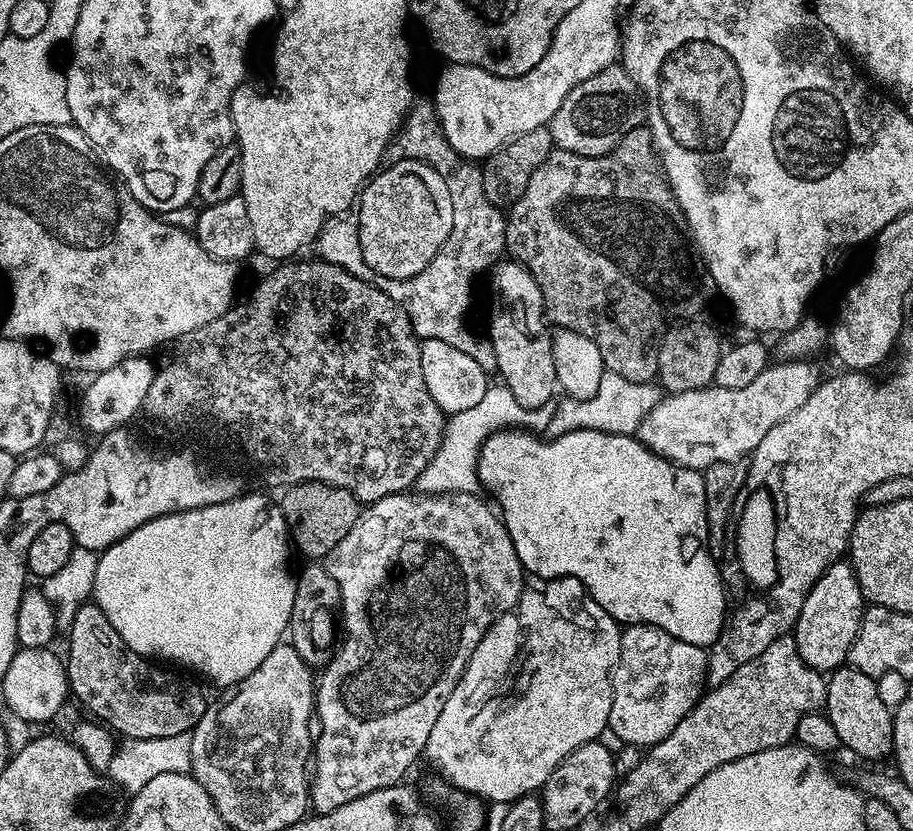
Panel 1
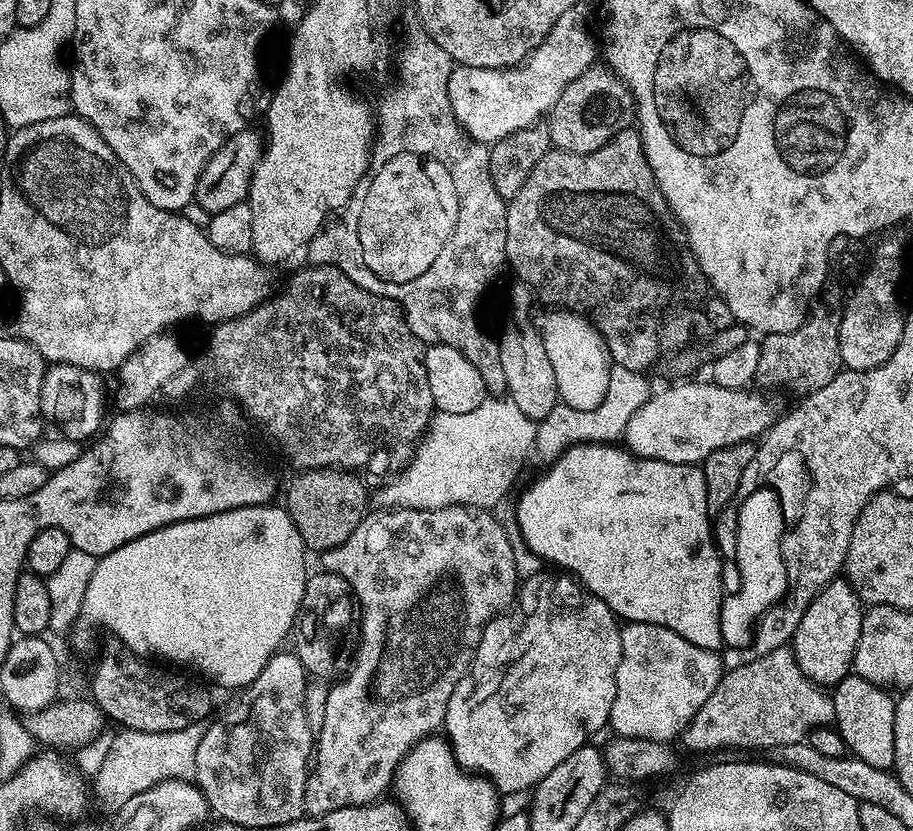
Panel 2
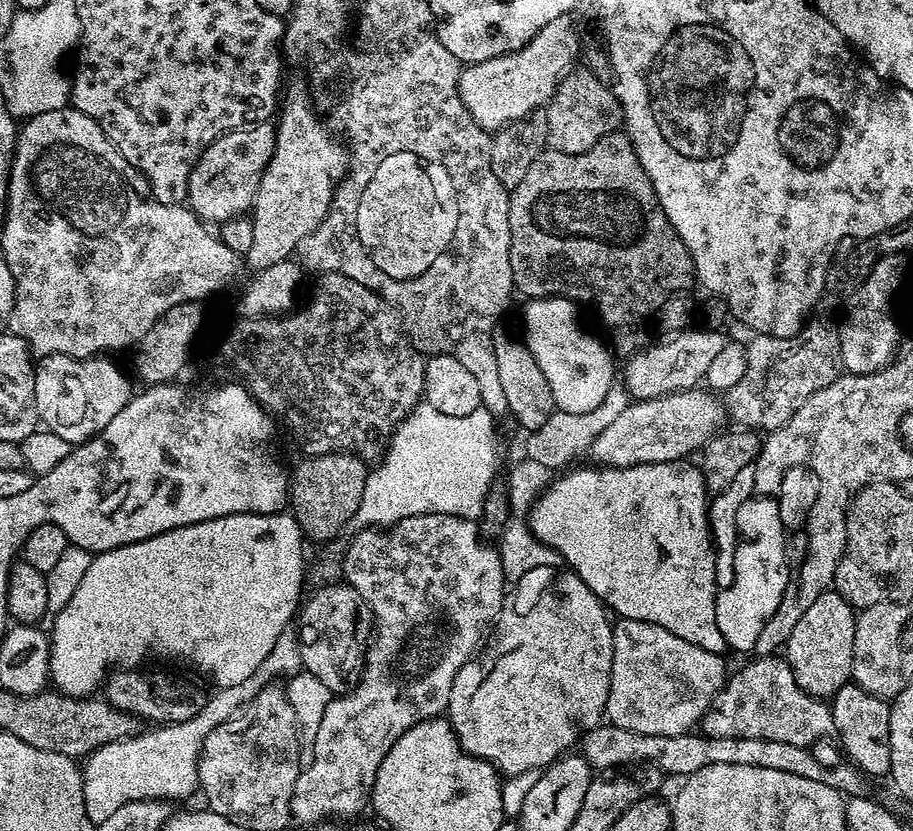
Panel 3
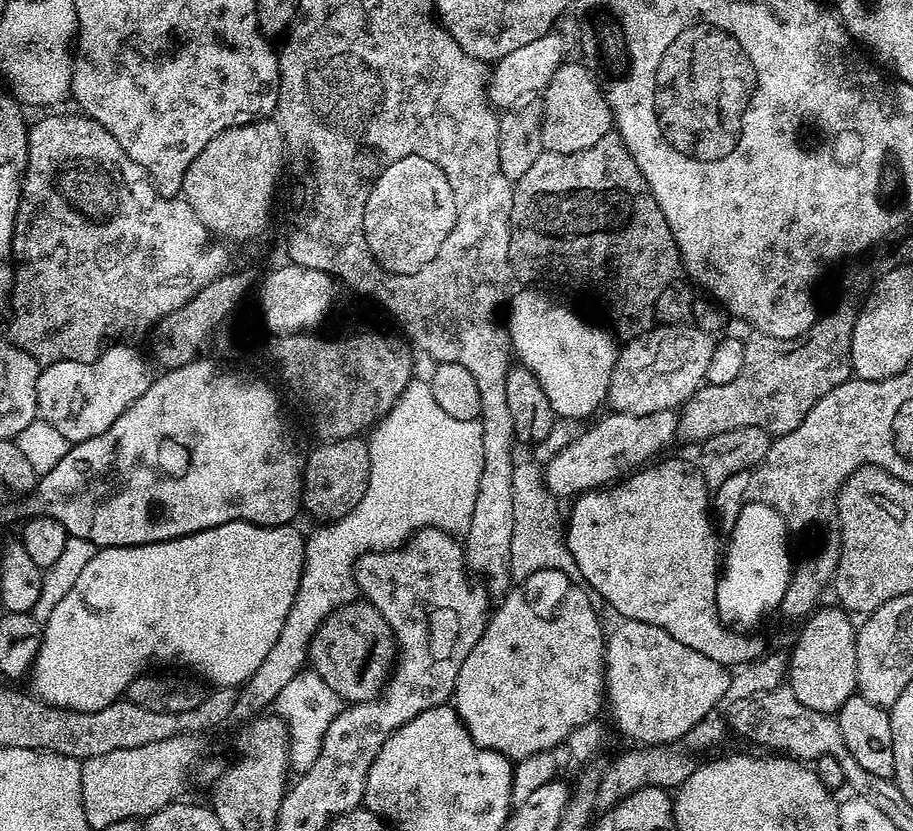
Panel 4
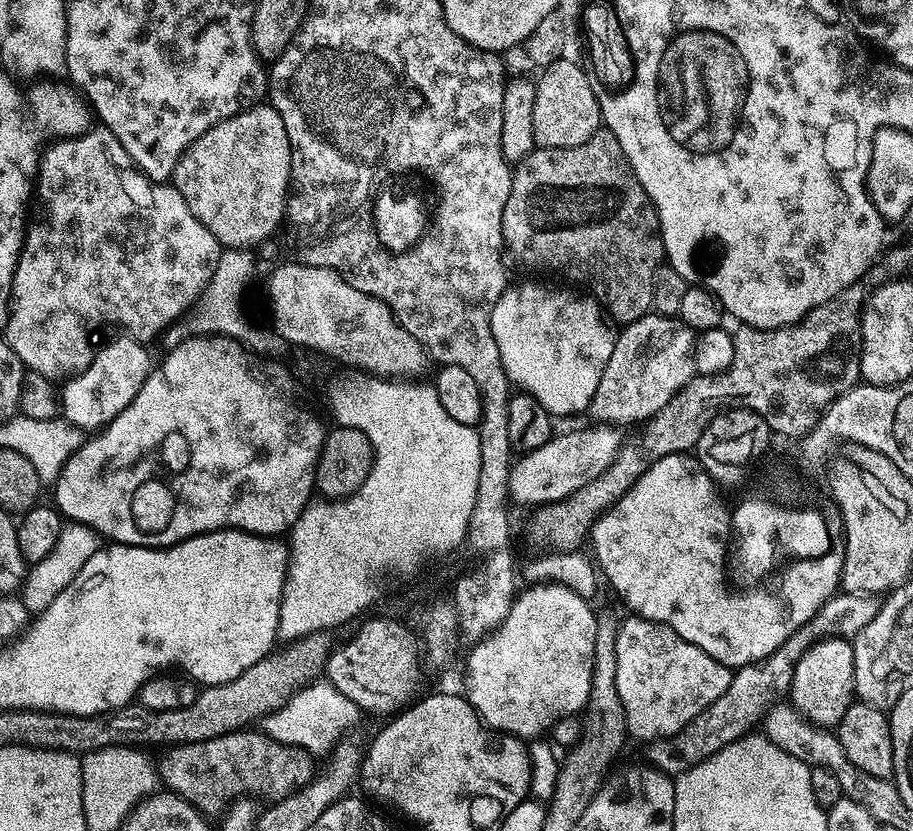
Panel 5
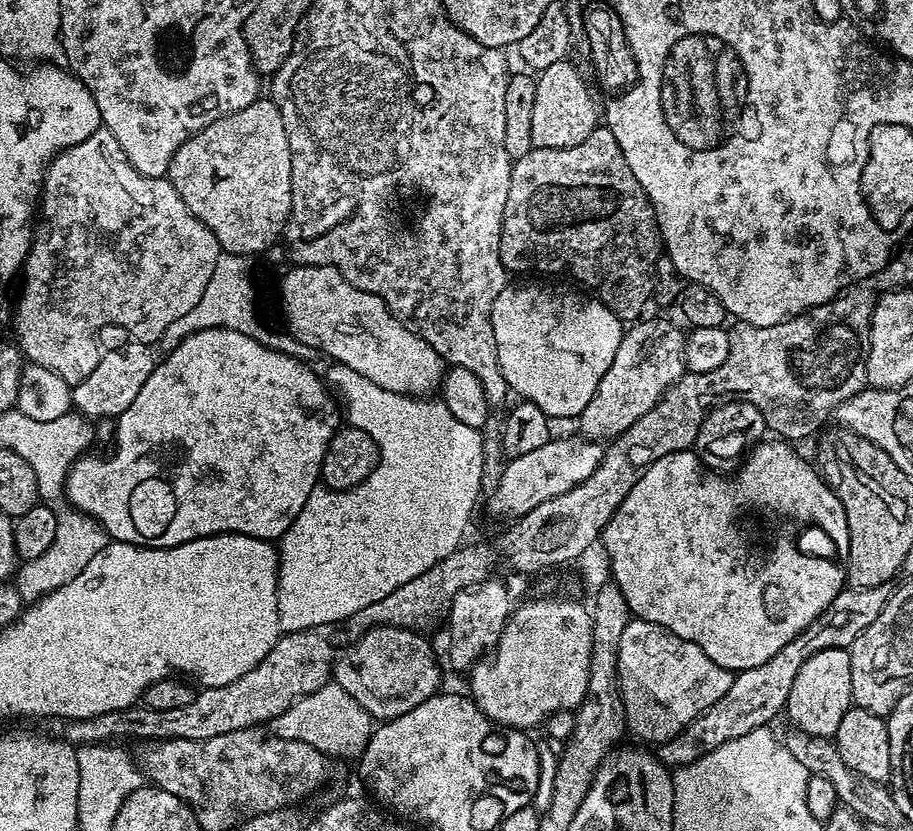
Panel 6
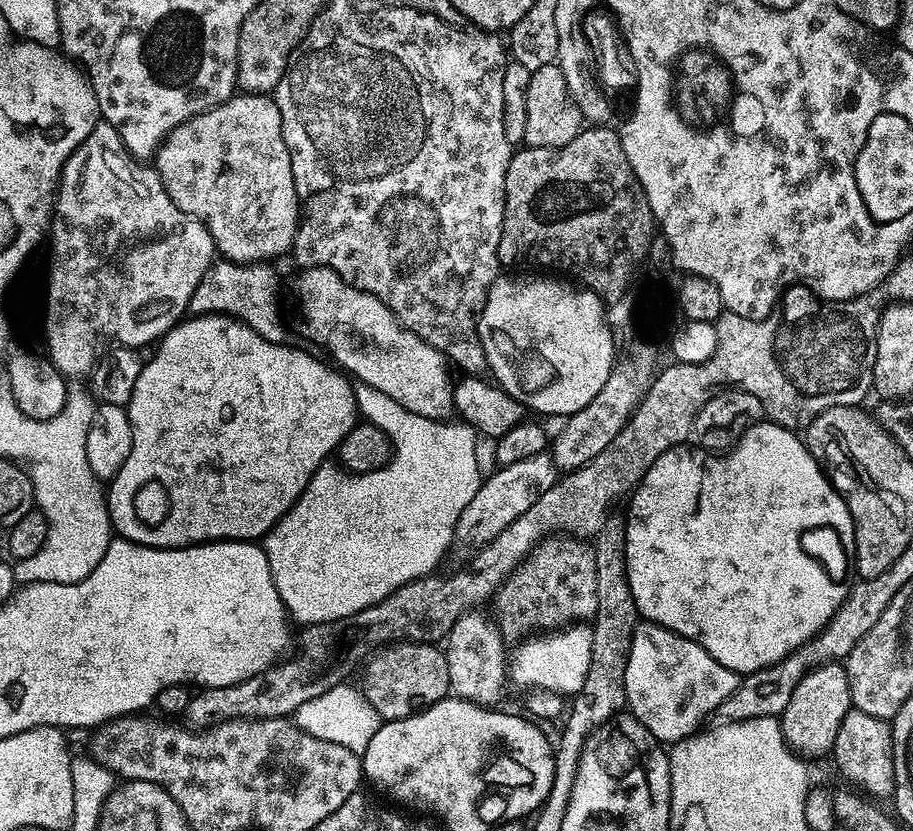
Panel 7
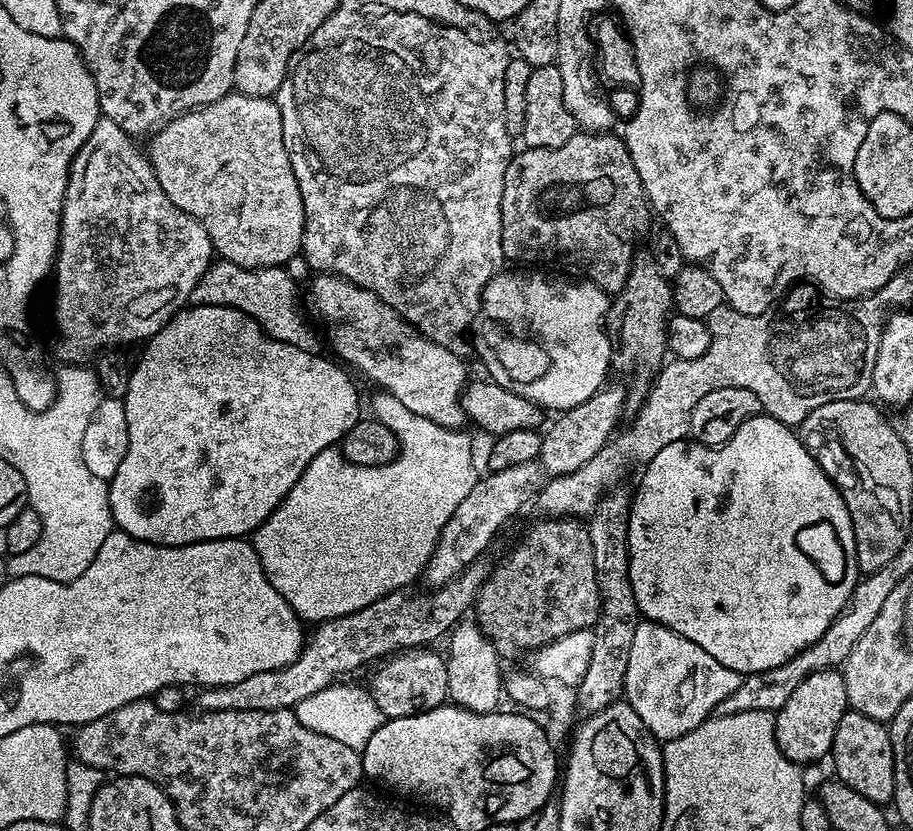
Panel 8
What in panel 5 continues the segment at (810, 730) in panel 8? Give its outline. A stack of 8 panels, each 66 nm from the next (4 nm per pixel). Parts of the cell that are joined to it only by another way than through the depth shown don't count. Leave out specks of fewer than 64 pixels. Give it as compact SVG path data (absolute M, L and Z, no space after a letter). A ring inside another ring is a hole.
M823 638L809 645L802 658L798 658L790 689L790 703L811 724L831 729L839 725L846 710L853 704L855 691L854 654L851 643L844 638Z

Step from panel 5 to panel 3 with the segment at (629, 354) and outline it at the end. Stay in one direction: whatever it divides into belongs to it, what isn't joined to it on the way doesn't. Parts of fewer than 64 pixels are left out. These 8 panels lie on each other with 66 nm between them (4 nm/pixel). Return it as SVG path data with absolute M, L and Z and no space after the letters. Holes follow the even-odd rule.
M693 326L687 332L673 332L667 338L649 343L632 356L627 357L622 383L633 401L653 400L671 392L684 392L695 388L703 381L710 362L722 351L726 342L725 333L709 330L704 326Z

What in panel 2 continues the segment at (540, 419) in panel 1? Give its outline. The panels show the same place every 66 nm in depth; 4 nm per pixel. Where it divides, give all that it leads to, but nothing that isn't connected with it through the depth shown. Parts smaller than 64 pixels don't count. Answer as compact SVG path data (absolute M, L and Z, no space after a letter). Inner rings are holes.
M486 398L474 410L470 410L470 414L446 414L445 412L436 412L432 420L428 424L428 431L424 433L419 441L418 447L413 451L412 458L409 460L401 472L395 473L387 481L388 485L380 492L380 500L385 509L389 508L445 508L446 506L454 506L462 504L466 508L478 508L481 510L495 509L495 504L507 494L512 488L512 483L516 480L516 475L520 472L520 463L524 460L524 455L529 454L530 449L535 442L537 421L526 418L526 414L522 414L522 410L518 410L518 406L514 406L514 402L507 398Z

